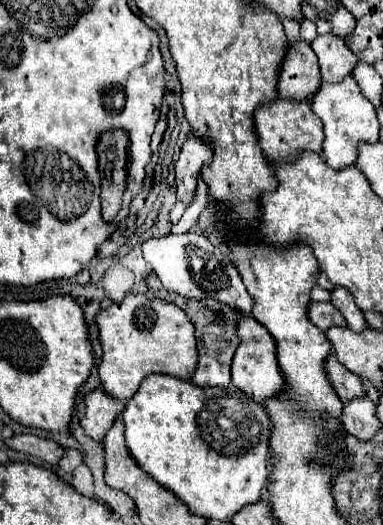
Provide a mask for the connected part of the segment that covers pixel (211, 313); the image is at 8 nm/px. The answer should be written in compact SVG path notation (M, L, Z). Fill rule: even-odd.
M149 274L147 276L147 286L153 292L155 288L155 296L163 298L165 302L177 304L193 322L195 326L195 338L197 338L197 352L199 352L199 364L195 368L195 374L191 378L193 384L197 386L229 386L231 382L231 360L233 354L239 346L239 338L237 338L237 320L235 314L227 312L227 306L223 306L217 300L185 300L181 296L171 296L159 282L157 276Z

